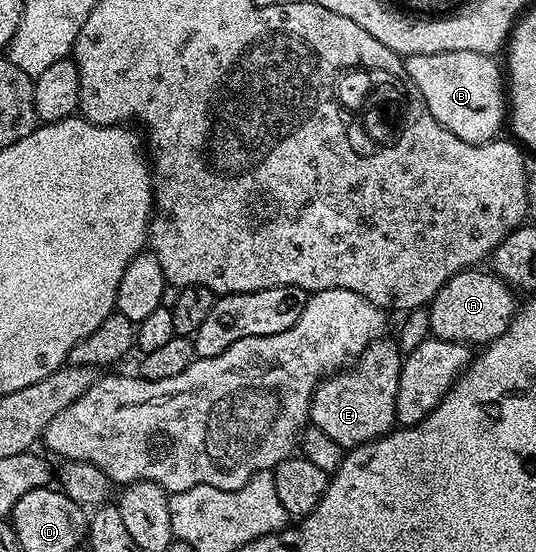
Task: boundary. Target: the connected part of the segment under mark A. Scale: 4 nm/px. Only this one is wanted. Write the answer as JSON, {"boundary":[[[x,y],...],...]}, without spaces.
{"boundary":[[[472,268],[455,274],[429,303],[429,330],[441,340],[461,342],[479,348],[502,338],[517,317],[516,291],[487,268]]]}

